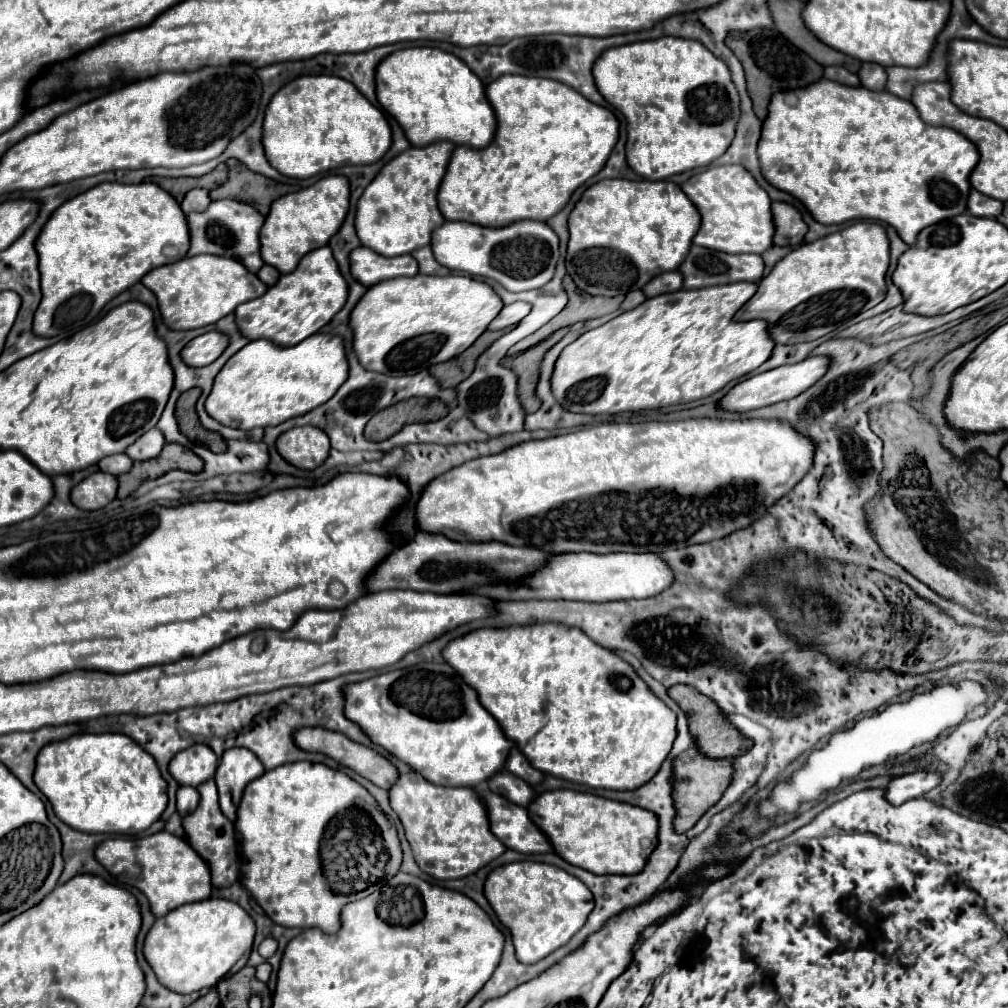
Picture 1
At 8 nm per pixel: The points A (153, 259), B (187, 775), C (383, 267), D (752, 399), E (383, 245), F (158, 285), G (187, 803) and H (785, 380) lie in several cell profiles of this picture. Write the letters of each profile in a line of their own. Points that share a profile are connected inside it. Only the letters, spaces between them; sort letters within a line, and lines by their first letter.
A
B
C
D H
E
F
G

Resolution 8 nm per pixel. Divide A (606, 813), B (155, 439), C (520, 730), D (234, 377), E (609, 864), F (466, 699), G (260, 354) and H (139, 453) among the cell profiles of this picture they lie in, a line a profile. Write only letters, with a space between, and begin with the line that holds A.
A E
B H
C
D G
F

